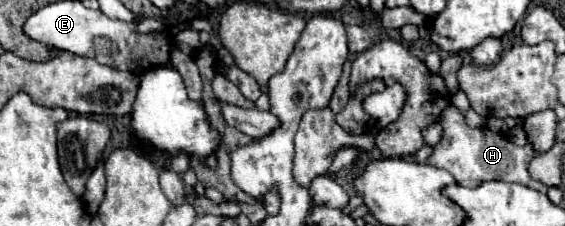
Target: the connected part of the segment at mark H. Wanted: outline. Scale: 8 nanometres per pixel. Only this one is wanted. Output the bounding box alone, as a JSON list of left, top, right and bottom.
[426,105,548,193]

